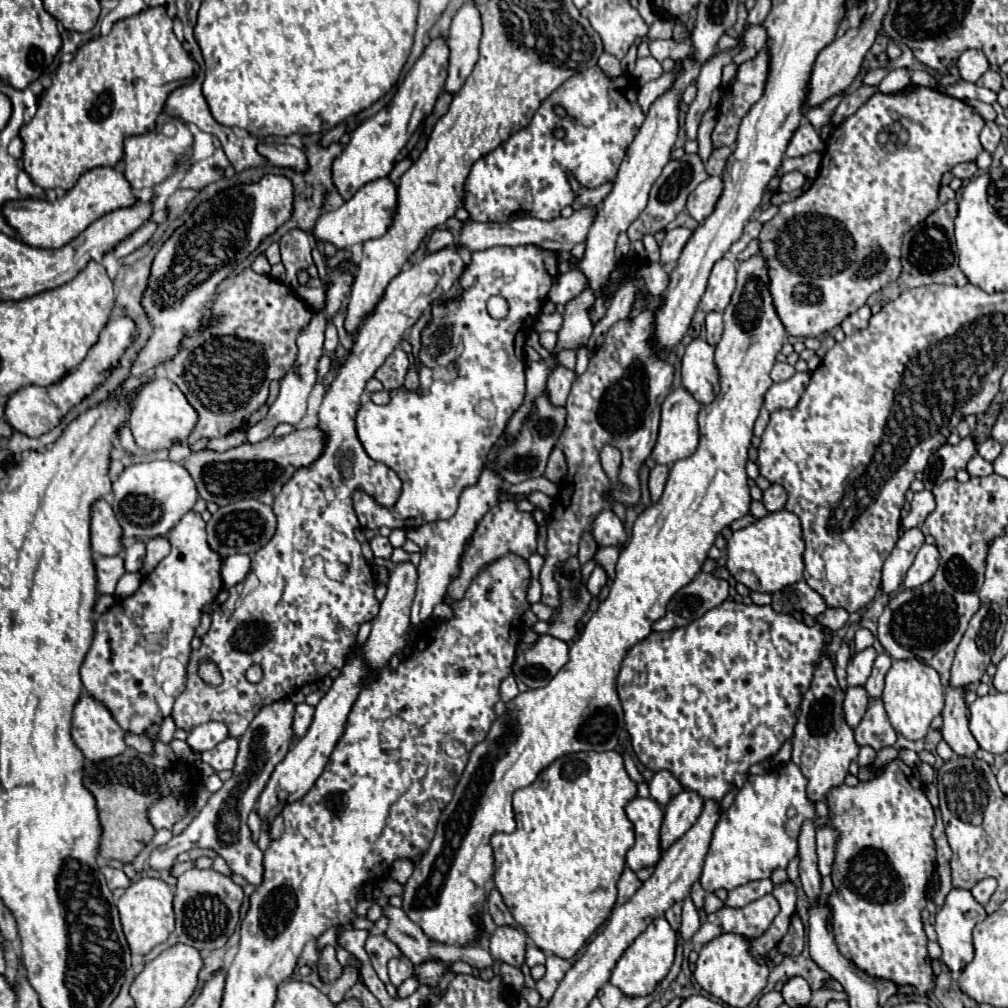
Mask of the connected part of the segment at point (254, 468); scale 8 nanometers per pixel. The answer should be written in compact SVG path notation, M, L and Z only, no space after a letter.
M319 426L305 428L305 430L293 430L287 436L281 438L267 438L259 444L243 444L239 448L231 448L223 454L211 452L211 450L199 450L193 452L185 460L185 468L193 476L199 496L207 502L215 502L217 506L227 506L237 500L245 498L259 498L261 494L279 492L287 480L293 478L293 474L299 468L309 468L325 450L327 436Z

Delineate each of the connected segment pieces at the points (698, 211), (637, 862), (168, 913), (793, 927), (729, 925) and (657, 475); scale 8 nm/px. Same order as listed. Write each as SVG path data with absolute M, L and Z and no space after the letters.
M709 176L705 182L701 182L689 196L687 200L687 208L689 214L697 220L703 222L705 218L711 216L711 212L715 210L717 200L721 198L723 192L723 180L719 176Z
M635 796L625 808L629 820L635 826L635 844L627 852L627 866L637 872L643 866L655 866L661 858L659 828L663 822L663 810L653 798Z
M139 878L131 882L125 894L117 902L121 924L125 938L129 942L131 952L147 954L157 944L163 944L175 928L175 914L173 914L173 892L171 888L157 878Z
M793 917L789 926L789 932L779 942L779 950L785 954L801 954L805 946L805 928L800 917Z
M767 894L745 908L721 908L707 916L707 922L695 934L695 944L703 946L721 934L739 934L747 940L759 938L767 932L773 918L779 914L779 902Z
M657 464L653 470L651 470L651 476L649 476L649 492L651 492L651 500L657 502L663 494L663 488L665 488L665 482L667 482L667 476L669 476L669 468L663 466L663 464Z

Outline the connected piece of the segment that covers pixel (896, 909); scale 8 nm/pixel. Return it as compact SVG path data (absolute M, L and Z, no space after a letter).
M897 758L869 782L859 782L853 788L845 784L833 788L825 802L831 810L829 826L835 826L841 832L831 870L835 892L829 896L829 908L833 912L833 936L839 952L843 952L843 956L847 956L869 976L891 980L897 986L915 986L919 994L933 992L937 982L931 970L931 958L927 954L927 936L923 930L921 912L927 906L927 882L935 872L935 842L931 836L935 814L925 796L919 772Z

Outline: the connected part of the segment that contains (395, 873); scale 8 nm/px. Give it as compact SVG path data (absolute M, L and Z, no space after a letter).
M397 858L393 864L391 864L391 878L399 884L407 884L407 880L411 878L413 874L413 860L407 860L407 858Z

